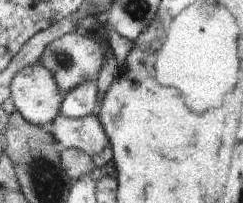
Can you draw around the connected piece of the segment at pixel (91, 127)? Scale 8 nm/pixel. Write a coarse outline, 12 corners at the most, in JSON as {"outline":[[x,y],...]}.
{"outline":[[62,112],[49,129],[62,148],[90,156],[109,144],[94,114]]}

